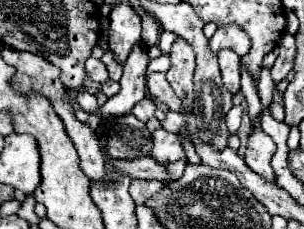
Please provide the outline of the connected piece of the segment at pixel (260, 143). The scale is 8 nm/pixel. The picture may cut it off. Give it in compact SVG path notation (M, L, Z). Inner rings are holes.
M254 127L254 131L248 137L244 161L248 163L248 167L252 167L252 171L260 173L268 181L274 181L274 171L270 171L270 159L274 151L276 143L272 141L272 137L266 135L260 127Z

